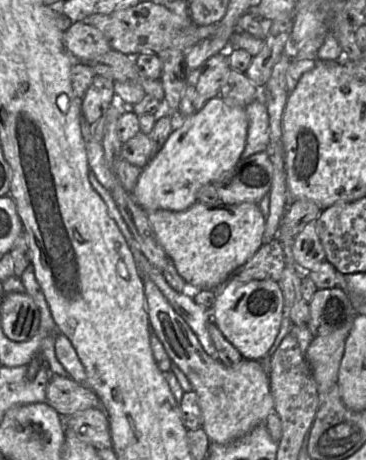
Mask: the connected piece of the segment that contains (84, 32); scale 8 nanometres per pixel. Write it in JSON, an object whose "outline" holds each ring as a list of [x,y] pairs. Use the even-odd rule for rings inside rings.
{"outline":[[[83,21],[72,23],[65,33],[65,44],[77,62],[87,62],[111,50],[101,31]]]}

